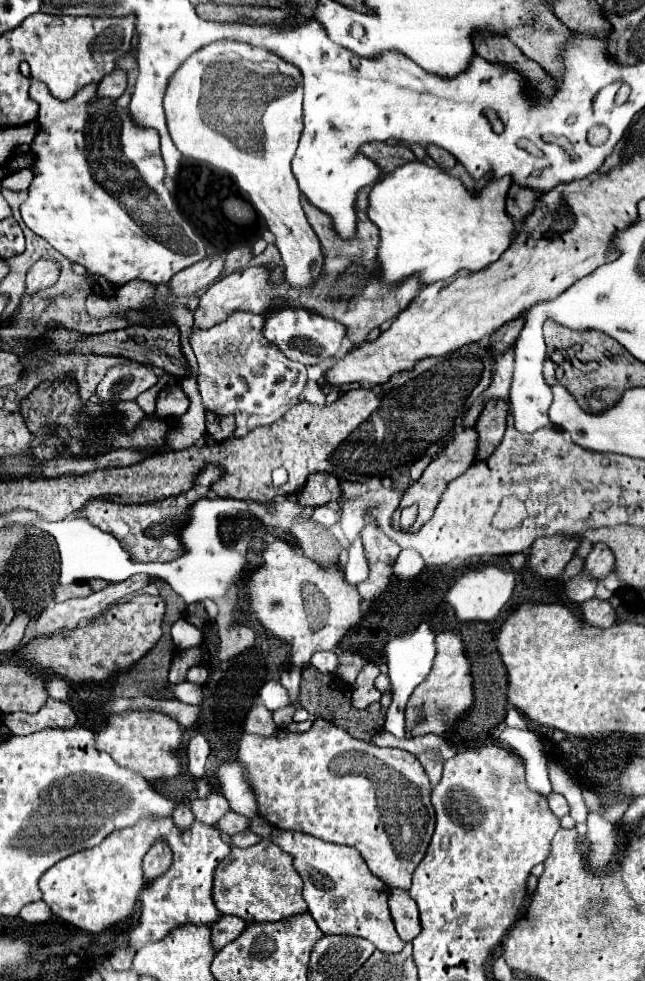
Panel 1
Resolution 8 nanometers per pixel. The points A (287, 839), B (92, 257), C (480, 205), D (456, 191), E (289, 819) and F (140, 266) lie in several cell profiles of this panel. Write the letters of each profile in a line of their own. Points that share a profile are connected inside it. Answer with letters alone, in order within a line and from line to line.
A
B F
C D
E

